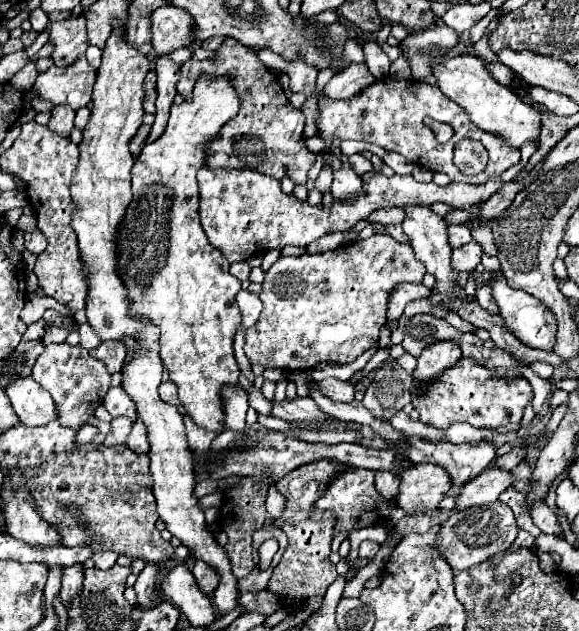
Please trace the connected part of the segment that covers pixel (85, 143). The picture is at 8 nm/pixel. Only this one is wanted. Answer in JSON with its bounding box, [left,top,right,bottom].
[71,20,237,614]

